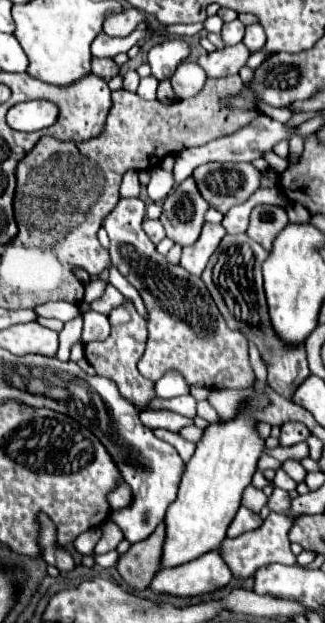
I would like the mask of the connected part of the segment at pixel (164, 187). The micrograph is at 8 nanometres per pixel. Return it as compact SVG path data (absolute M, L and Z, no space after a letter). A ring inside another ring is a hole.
M154 168L151 170L150 174L150 181L147 185L149 198L154 202L164 200L169 195L174 185L172 171Z

